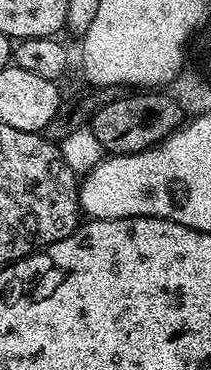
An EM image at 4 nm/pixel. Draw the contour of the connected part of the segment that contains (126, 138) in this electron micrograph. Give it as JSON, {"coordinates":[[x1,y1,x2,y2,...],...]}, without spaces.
{"coordinates":[[136,90,98,110,90,127,105,153,125,156,161,144,181,123,182,111,170,95,160,90]]}

